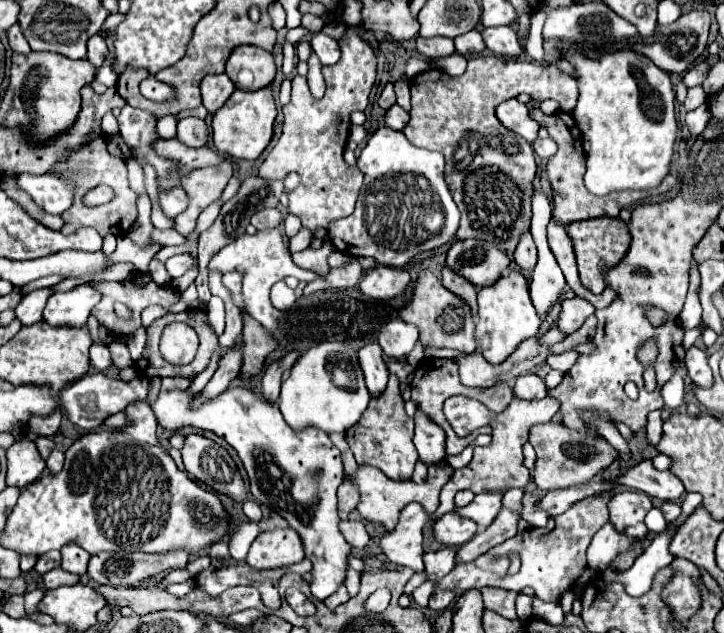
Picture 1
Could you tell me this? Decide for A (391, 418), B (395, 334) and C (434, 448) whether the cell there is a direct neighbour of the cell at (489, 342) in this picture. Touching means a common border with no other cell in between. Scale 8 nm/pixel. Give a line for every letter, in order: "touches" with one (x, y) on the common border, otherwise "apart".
A: apart
B: apart
C: apart

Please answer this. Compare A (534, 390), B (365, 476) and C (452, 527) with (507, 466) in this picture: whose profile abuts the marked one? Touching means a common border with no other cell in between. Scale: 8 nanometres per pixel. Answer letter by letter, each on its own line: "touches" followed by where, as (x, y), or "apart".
A: touches (530, 399)
B: touches (441, 490)
C: touches (442, 516)

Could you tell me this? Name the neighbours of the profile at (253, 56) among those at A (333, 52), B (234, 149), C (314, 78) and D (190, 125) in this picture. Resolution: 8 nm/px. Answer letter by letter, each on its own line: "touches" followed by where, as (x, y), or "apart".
A: apart
B: touches (252, 90)
C: apart
D: apart

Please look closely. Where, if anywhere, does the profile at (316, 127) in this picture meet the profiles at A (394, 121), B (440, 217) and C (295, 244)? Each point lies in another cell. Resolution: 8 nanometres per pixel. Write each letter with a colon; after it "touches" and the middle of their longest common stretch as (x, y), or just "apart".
A: apart
B: touches (356, 199)
C: touches (309, 232)

